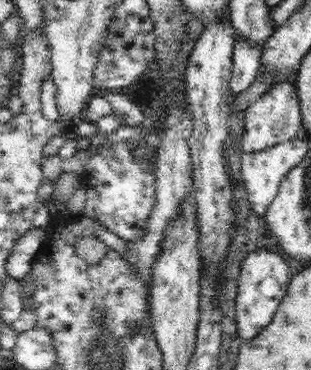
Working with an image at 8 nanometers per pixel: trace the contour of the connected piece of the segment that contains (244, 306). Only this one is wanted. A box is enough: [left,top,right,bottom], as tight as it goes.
[235,248,290,340]

